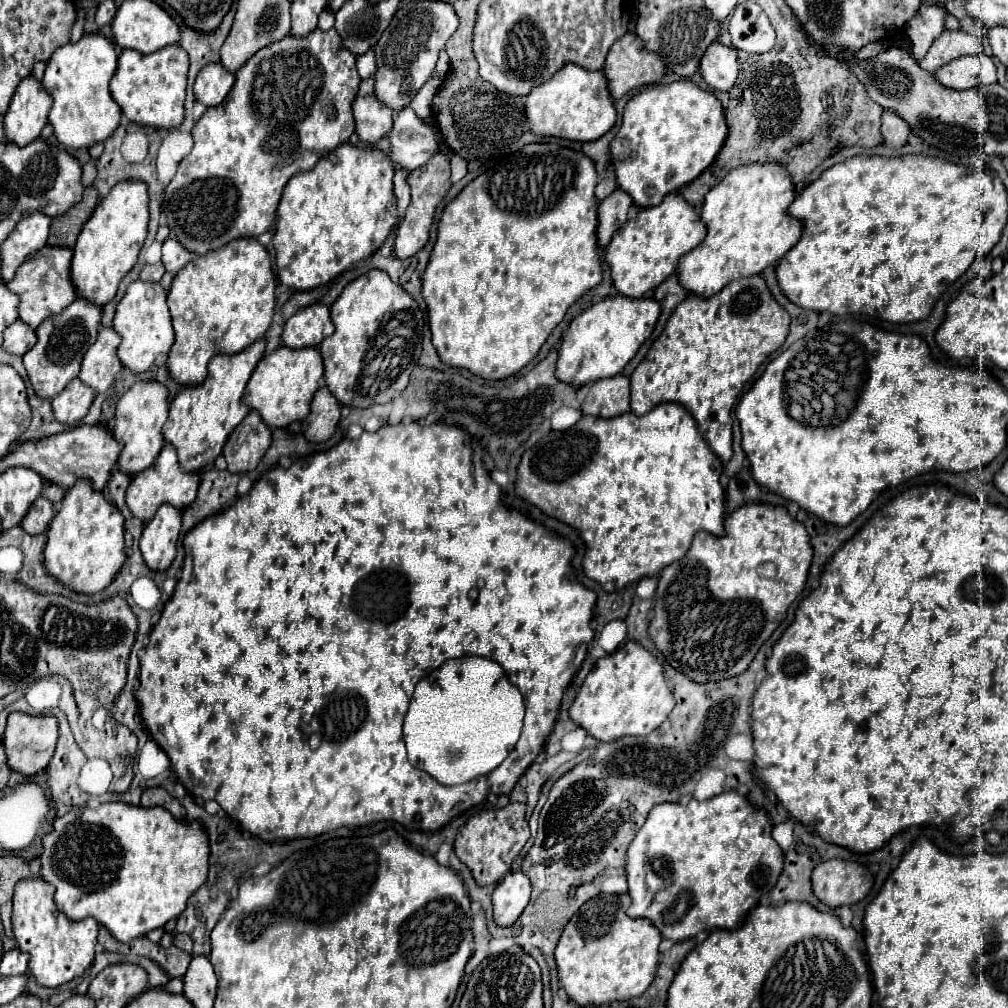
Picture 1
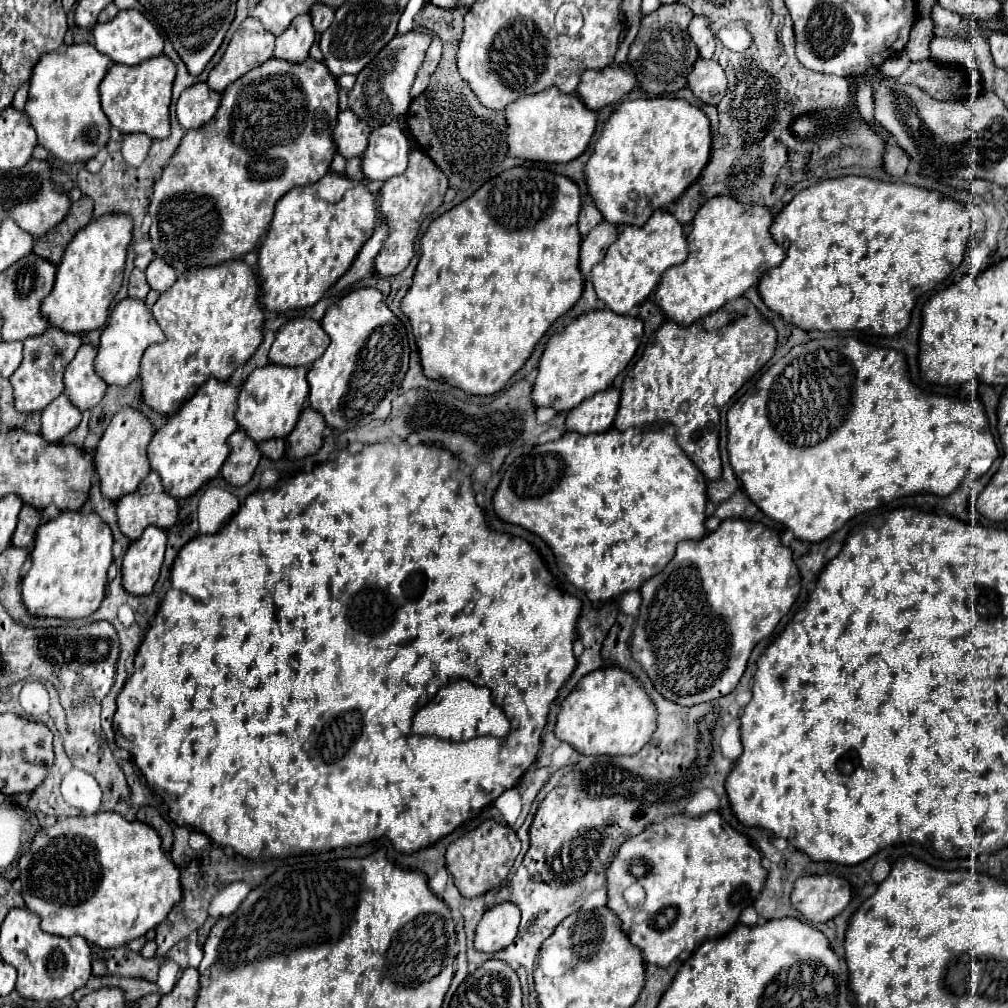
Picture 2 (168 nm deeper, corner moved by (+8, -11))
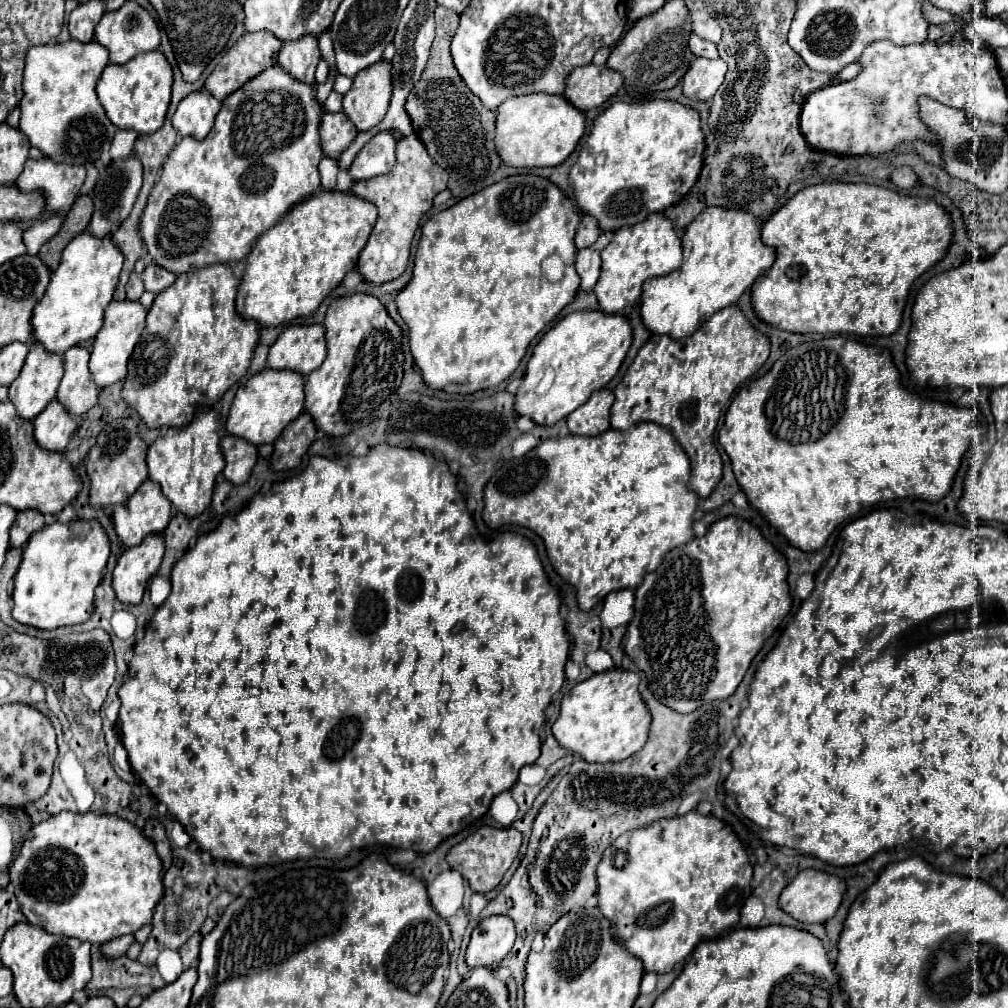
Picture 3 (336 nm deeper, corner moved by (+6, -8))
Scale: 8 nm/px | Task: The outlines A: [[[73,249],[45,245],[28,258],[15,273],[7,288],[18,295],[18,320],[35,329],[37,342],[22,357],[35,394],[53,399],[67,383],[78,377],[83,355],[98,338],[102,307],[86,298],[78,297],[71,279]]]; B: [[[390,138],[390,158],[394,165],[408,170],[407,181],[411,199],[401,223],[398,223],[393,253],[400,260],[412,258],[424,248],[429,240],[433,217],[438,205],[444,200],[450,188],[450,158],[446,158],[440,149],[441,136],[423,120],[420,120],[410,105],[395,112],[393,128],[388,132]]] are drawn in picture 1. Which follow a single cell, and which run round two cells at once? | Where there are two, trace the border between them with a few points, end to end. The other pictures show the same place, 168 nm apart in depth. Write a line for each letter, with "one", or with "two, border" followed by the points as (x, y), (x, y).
A: two, border (77, 296), (59, 313), (47, 317), (35, 329)
B: two, border (439, 152), (425, 165), (416, 167), (409, 173)

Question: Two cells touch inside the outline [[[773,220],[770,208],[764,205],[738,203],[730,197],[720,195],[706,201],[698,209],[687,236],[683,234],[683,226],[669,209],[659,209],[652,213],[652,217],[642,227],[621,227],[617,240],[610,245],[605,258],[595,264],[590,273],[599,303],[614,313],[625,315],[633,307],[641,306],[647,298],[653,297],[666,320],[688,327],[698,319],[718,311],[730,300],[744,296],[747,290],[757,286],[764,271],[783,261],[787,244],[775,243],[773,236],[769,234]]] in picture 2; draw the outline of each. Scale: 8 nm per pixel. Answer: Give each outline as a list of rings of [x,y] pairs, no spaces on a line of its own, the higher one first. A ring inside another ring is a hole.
[[[723,195],[706,201],[690,223],[686,261],[666,269],[655,288],[655,304],[666,320],[688,327],[757,286],[763,272],[779,265],[786,253],[787,244],[775,243],[769,234],[773,220],[770,208],[764,205],[738,203]]]
[[[659,209],[652,213],[652,217],[642,227],[634,225],[621,227],[617,240],[610,245],[605,258],[595,264],[590,273],[592,285],[599,303],[603,307],[611,309],[614,313],[625,315],[633,307],[641,306],[647,298],[653,297],[663,272],[669,269],[669,267],[683,264],[688,257],[689,247],[686,236],[683,233],[683,226],[673,217],[669,209]]]

